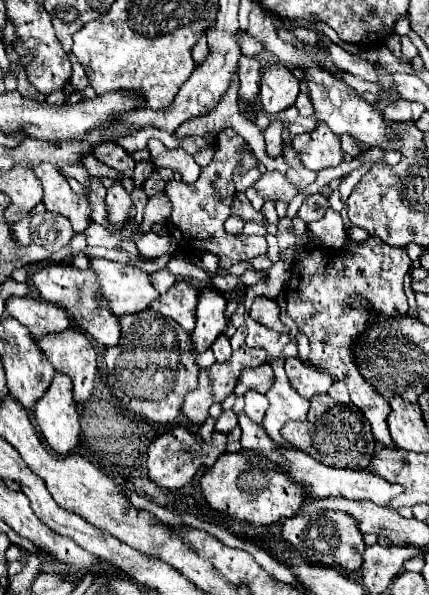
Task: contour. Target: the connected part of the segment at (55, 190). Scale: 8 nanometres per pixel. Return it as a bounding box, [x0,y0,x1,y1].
[33,162,93,232]

